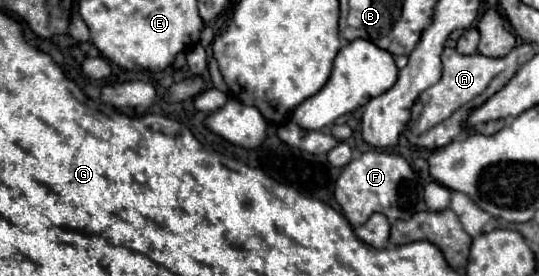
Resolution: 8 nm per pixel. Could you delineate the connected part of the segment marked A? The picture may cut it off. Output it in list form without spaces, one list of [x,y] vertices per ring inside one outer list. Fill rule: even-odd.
[[[443,49],[441,61],[443,61],[441,79],[417,97],[411,109],[411,123],[405,131],[405,137],[409,139],[409,143],[423,147],[423,149],[441,149],[449,141],[457,139],[461,135],[461,125],[453,121],[461,119],[463,123],[467,119],[469,109],[475,107],[477,97],[487,89],[491,79],[497,77],[501,71],[505,71],[505,59],[491,59],[481,53],[461,55],[455,49]]]

